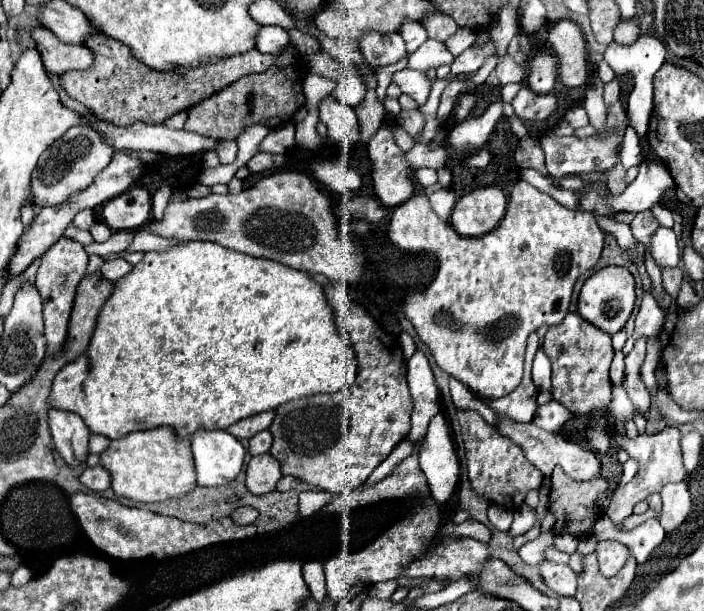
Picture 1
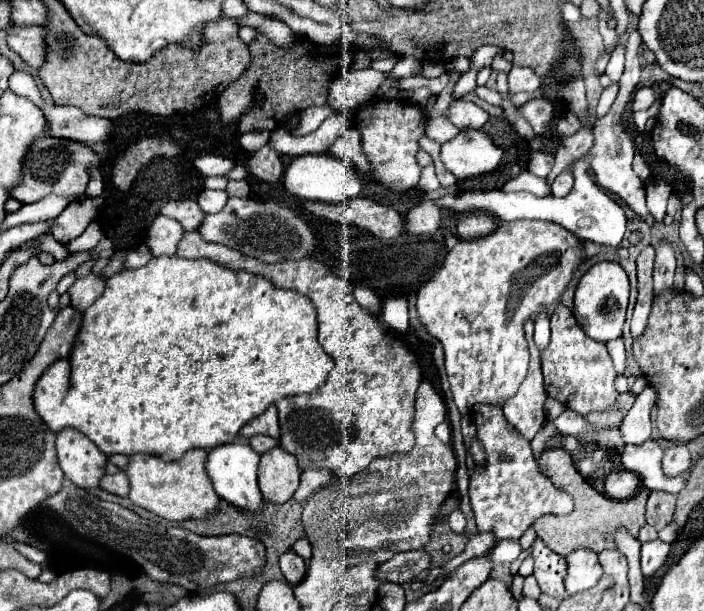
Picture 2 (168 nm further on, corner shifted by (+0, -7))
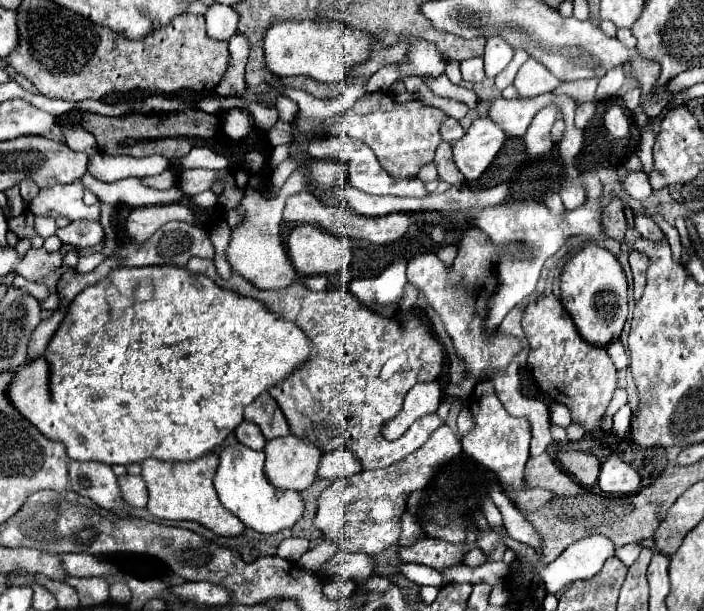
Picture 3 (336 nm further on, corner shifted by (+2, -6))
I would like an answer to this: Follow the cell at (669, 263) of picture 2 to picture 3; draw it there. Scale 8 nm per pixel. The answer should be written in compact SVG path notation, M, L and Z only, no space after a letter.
M636 217L636 229L640 231L640 235L652 243L662 243L666 241L664 231L658 227L658 223L650 217Z

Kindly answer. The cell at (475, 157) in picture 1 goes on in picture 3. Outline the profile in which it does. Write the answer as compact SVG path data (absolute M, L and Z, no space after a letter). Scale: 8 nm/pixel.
M488 117L476 119L466 131L466 135L452 143L454 163L460 169L460 173L468 181L478 179L492 163L496 153L502 149L504 139L504 131L496 127Z

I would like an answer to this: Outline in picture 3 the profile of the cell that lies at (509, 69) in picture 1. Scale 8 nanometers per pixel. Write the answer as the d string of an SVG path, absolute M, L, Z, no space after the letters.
M532 57L520 67L514 79L514 87L524 99L554 91L558 85L560 85L560 79L554 79L554 75L550 75L550 71L546 71L546 67L542 67L542 63L538 63Z

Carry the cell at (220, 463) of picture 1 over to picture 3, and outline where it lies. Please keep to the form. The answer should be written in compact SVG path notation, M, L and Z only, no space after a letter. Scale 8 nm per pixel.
M242 443L230 445L220 453L220 463L214 475L214 487L222 505L230 513L234 513L246 527L270 535L292 527L302 517L304 505L296 491L282 491L270 487L262 467L264 467L264 451L254 451Z

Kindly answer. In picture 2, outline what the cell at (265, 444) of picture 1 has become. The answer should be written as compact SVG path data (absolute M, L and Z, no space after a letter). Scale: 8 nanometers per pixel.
M252 436L250 438L250 446L258 452L258 454L262 454L262 452L268 452L270 448L274 448L278 442L274 440L274 438L268 438L268 436Z

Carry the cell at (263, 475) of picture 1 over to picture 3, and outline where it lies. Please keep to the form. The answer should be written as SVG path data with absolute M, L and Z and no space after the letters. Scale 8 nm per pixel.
M286 435L266 441L264 453L264 471L272 487L302 491L314 483L320 461L320 451L314 445Z

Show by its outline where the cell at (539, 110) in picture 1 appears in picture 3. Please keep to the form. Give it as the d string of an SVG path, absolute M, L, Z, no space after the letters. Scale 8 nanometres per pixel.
M550 103L546 107L542 107L536 117L532 119L526 135L524 135L524 143L526 143L526 151L532 157L538 157L546 151L552 149L552 139L550 139L550 129L556 121L556 115L560 113L558 103Z

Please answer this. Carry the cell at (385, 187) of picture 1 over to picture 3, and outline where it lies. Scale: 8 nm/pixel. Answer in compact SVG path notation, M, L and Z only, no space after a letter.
M370 93L358 99L350 111L328 119L322 125L322 135L348 135L364 141L382 167L398 177L416 177L420 167L434 159L434 151L442 141L438 127L444 121L446 113L436 107L428 107L420 101L398 103L388 93Z

